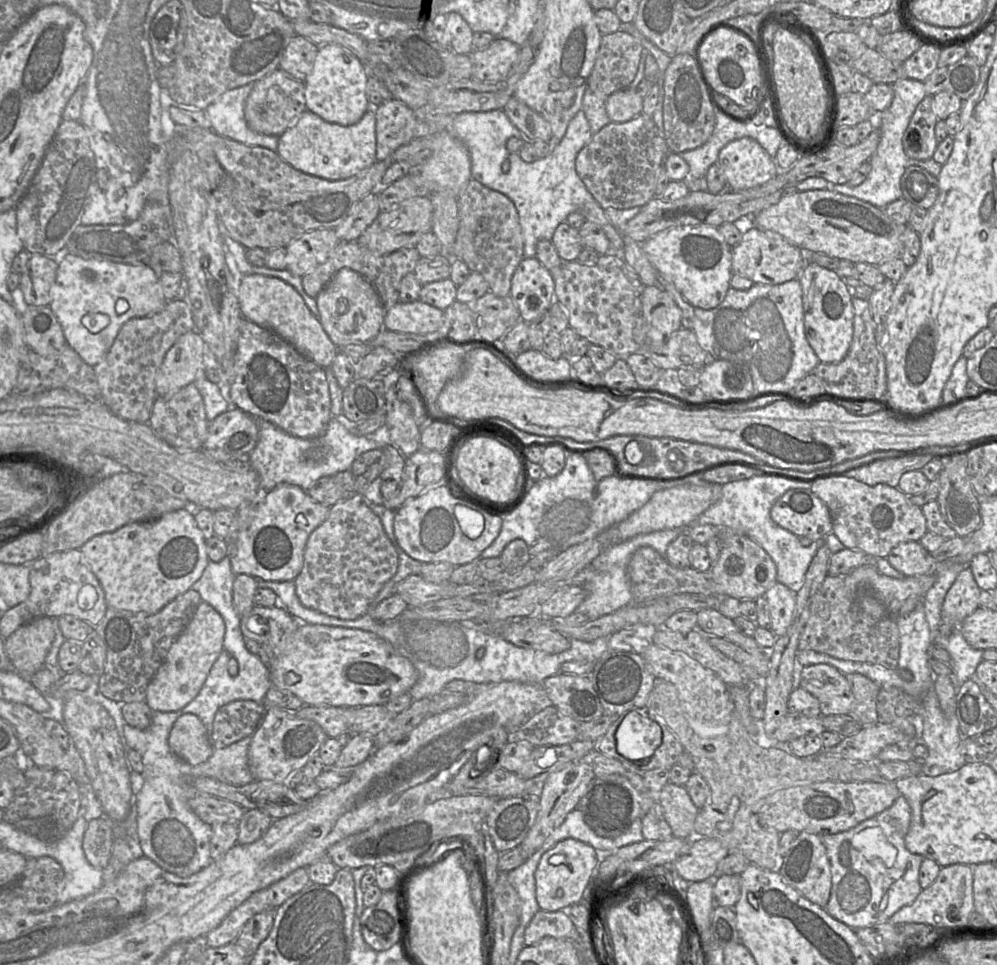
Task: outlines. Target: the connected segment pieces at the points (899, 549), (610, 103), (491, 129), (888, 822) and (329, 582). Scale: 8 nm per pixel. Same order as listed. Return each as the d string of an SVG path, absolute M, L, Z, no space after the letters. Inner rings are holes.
M919 541L901 542L886 557L889 564L905 577L932 573L935 559Z
M630 88L609 95L605 107L610 121L623 123L641 115L643 100L636 90Z
M502 109L487 112L463 112L455 114L449 131L454 134L469 151L472 179L479 181L490 189L504 194L514 203L522 229L524 259L535 257L537 242L539 240L551 240L557 226L565 222L567 216L575 211L581 212L586 218L586 221L593 222L602 228L610 242L612 250L623 250L624 236L606 217L604 209L588 191L575 169L575 161L578 153L590 142L594 135L582 109L570 120L565 135L561 141L555 145L550 154L531 163L524 162L518 153L510 153L507 150L506 143L511 137L519 138L524 142L531 142L531 140L511 123Z
M900 795L891 807L857 826L837 834L820 835L827 850L831 869L832 888L825 908L830 916L848 927L858 930L888 922L898 910L915 901L922 891L919 883L919 870L925 858L909 852L905 847L904 838L909 830L910 822L910 805L906 798ZM844 841L848 841L850 844L851 864L848 867L840 862L840 846Z
M353 494L332 505L327 519L310 534L302 570L293 581L303 606L331 617L355 620L370 610L371 602L382 586L395 575L398 564L398 554L385 534L379 517L367 506L361 494Z

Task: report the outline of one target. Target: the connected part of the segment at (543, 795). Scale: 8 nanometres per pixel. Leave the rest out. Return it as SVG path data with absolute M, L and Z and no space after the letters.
M580 762L570 763L551 773L539 787L540 807L533 826L520 844L524 851L524 859L528 859L546 841L546 839L562 825L567 815L576 809L590 782L595 777L592 769Z

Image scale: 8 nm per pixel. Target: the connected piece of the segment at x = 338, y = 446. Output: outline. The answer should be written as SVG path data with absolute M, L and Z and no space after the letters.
M335 417L331 418L323 434L314 438L299 438L262 418L254 420L259 433L257 445L250 454L250 464L259 476L261 492L271 491L281 484L295 485L307 491L321 477L332 477L338 472L349 470L361 454L388 445L352 433L348 423Z

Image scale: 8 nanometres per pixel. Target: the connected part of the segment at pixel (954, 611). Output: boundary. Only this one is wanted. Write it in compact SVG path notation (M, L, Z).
M964 567L945 595L941 608L942 623L959 628L962 621L979 606L980 592L971 569Z

